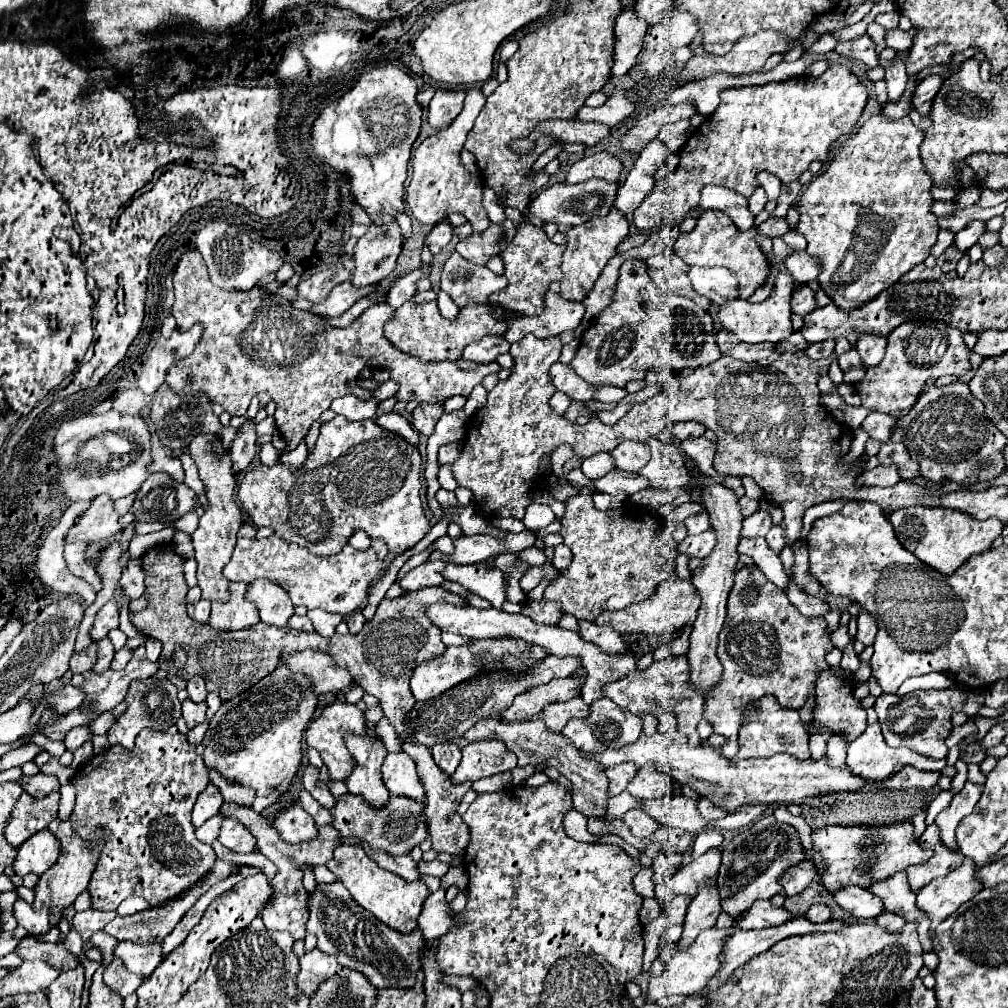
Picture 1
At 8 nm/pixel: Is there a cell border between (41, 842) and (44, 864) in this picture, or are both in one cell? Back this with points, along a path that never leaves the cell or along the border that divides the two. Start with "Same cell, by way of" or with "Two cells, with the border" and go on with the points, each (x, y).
Same cell, by way of (41, 862)

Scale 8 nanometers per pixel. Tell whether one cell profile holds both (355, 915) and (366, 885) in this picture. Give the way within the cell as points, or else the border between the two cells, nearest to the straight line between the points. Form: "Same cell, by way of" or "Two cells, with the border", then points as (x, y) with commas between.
Two cells, with the border (337, 880), (343, 882), (351, 898), (359, 906), (374, 914), (389, 928), (397, 930), (401, 934), (408, 934), (418, 927)

